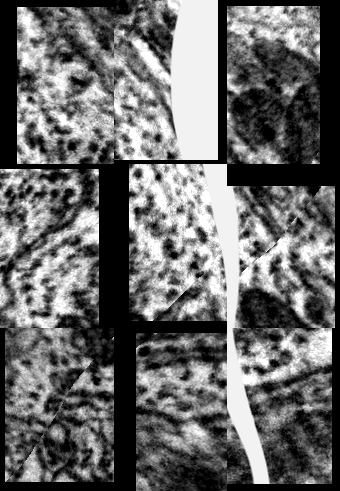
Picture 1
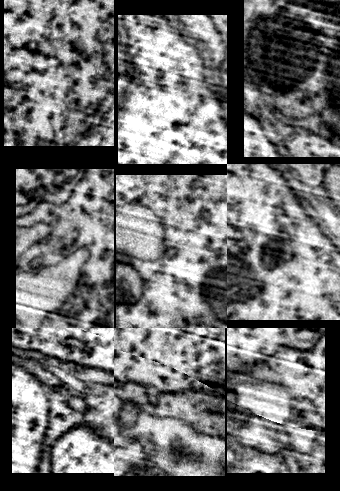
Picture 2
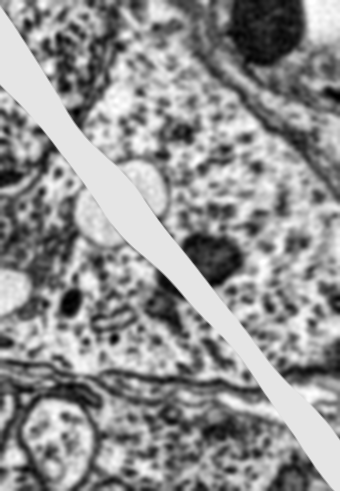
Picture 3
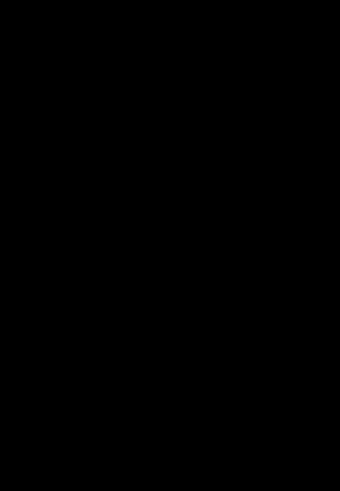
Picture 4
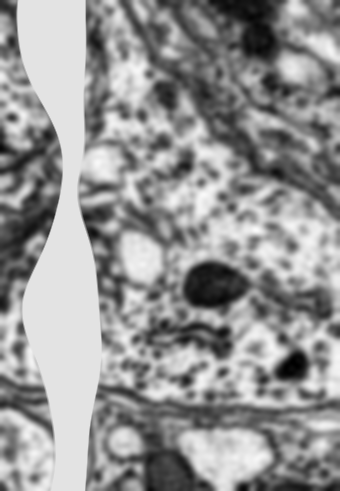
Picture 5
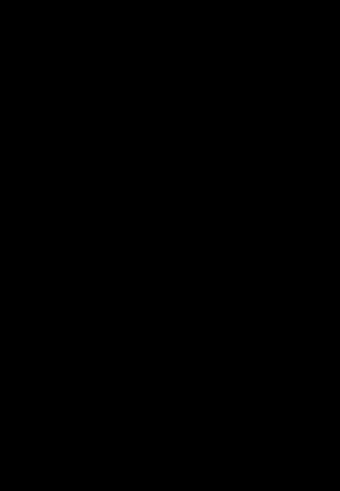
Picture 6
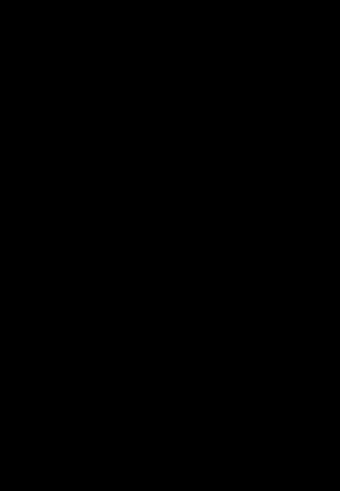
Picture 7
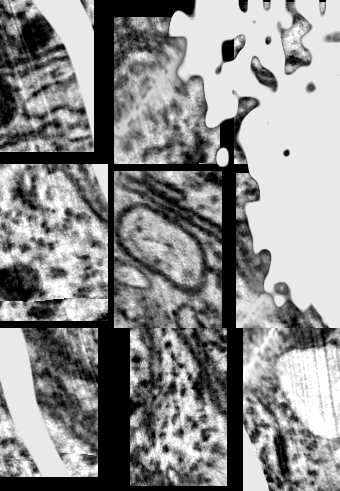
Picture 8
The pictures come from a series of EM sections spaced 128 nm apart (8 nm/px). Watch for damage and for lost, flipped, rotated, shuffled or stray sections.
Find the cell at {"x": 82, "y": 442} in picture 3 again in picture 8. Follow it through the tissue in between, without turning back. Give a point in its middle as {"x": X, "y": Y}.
{"x": 157, "y": 243}

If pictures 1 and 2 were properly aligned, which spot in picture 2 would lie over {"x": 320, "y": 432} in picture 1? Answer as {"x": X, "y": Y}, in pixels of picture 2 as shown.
{"x": 259, "y": 403}

